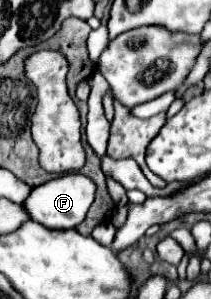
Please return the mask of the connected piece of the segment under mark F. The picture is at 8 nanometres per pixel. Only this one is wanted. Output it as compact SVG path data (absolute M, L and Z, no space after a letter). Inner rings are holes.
M65 174L59 176L55 180L45 182L43 186L33 188L33 192L27 198L27 210L31 214L31 220L47 226L47 228L55 228L55 230L69 230L69 228L77 228L85 216L87 210L93 202L95 196L95 184L83 176L83 174Z

